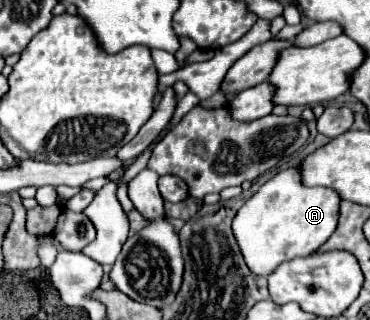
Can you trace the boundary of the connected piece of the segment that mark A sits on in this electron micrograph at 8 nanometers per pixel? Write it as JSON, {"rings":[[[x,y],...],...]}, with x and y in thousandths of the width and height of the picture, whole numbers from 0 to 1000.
{"rings":[[[805,513],[795,525],[778,525],[757,544],[746,544],[681,619],[670,619],[659,631],[659,644],[643,656],[643,669],[632,681],[632,700],[627,700],[627,719],[632,719],[632,738],[643,750],[643,769],[659,794],[659,813],[665,813],[670,838],[686,856],[724,863],[746,844],[751,825],[854,788],[908,719],[914,675],[919,675],[919,613],[914,613],[914,600],[903,600],[897,588],[865,588],[865,581],[859,588],[827,588],[816,575],[816,538],[811,538],[811,513]]]}

